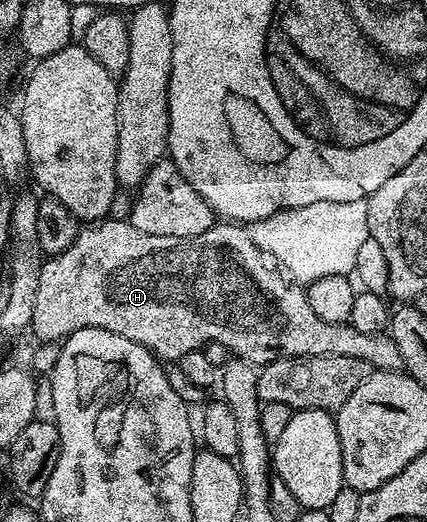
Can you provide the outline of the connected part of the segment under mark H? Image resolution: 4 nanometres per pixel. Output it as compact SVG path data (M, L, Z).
M105 218L90 223L77 233L63 254L46 259L37 273L35 310L31 332L41 342L61 342L80 328L102 328L123 332L162 361L180 362L192 352L216 341L217 332L249 332L248 359L264 366L284 356L339 354L363 358L374 369L396 372L405 368L399 346L388 335L372 336L355 330L351 323L325 324L311 310L306 289L294 282L276 260L253 241L240 223L217 222L211 230L191 238L167 238L143 234L128 219Z

